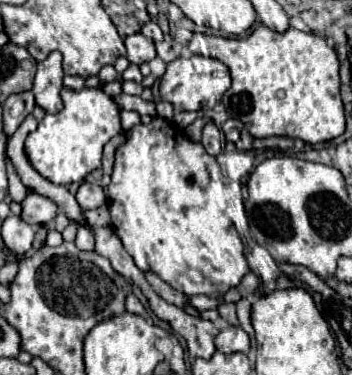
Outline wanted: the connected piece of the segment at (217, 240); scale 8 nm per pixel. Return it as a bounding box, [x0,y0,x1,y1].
[108,118,256,298]

